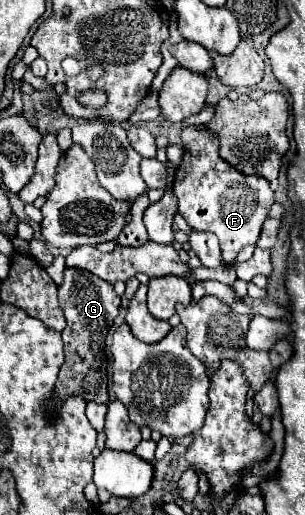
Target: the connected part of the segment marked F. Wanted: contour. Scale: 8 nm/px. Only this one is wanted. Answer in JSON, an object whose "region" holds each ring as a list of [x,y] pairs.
{"region":[[[205,126],[183,128],[183,162],[173,180],[173,194],[179,202],[179,214],[193,230],[215,232],[221,246],[221,260],[233,266],[243,246],[259,240],[261,226],[275,202],[269,182],[261,176],[243,176],[231,164],[219,158],[219,140]]]}

